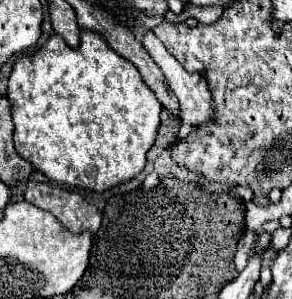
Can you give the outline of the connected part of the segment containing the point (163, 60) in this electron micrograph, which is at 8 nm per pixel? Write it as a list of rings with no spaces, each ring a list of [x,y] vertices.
[[[148,31],[148,33],[144,35],[142,45],[144,45],[144,49],[150,53],[150,57],[154,59],[154,63],[162,69],[162,73],[164,73],[164,77],[166,77],[170,89],[174,91],[174,95],[176,95],[178,101],[180,101],[182,127],[180,127],[180,133],[178,133],[178,135],[186,137],[186,135],[192,131],[194,125],[200,125],[200,123],[204,123],[204,121],[210,121],[212,115],[214,115],[214,111],[212,111],[212,99],[210,99],[210,91],[208,91],[208,87],[206,87],[206,81],[204,81],[202,75],[198,75],[198,73],[188,73],[188,71],[168,53],[168,49],[156,39],[156,35],[154,35],[152,31]]]

